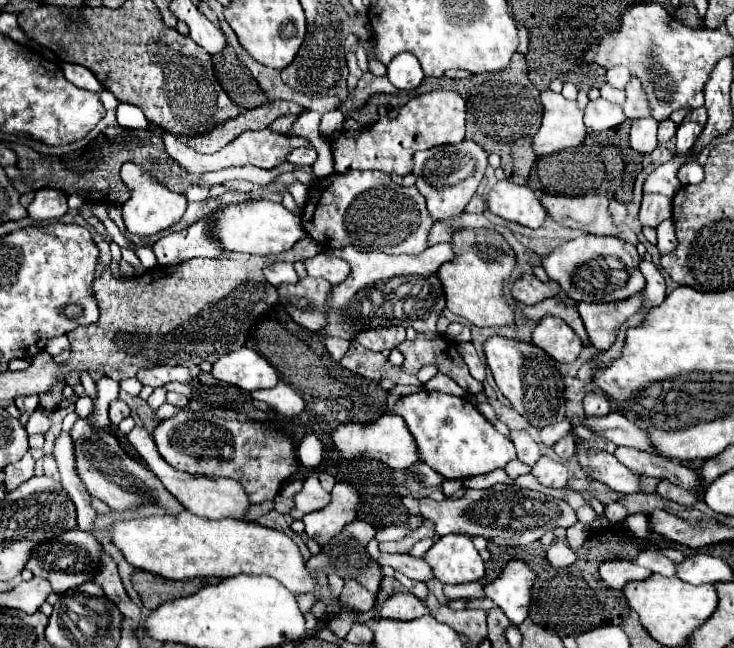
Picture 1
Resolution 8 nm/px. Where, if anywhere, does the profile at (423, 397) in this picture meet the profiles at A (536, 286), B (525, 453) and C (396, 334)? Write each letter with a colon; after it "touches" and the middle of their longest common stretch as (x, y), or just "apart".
A: apart
B: touches (514, 447)
C: apart

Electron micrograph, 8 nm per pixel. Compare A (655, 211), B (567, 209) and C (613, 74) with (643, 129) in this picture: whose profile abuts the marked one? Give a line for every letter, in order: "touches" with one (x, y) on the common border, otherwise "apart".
A: apart
B: apart
C: apart

